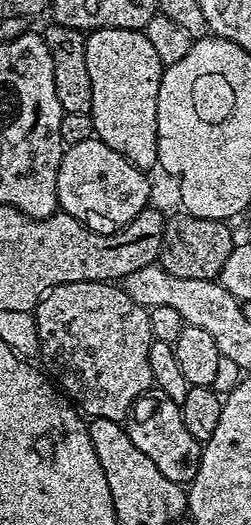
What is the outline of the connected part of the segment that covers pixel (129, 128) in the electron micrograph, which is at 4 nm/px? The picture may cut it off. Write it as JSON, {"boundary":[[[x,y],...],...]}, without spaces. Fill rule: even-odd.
{"boundary":[[[94,29],[85,36],[86,68],[90,70],[92,92],[92,127],[106,147],[114,147],[134,167],[145,171],[157,168],[158,153],[158,93],[166,66],[158,59],[150,39],[138,29]]]}

